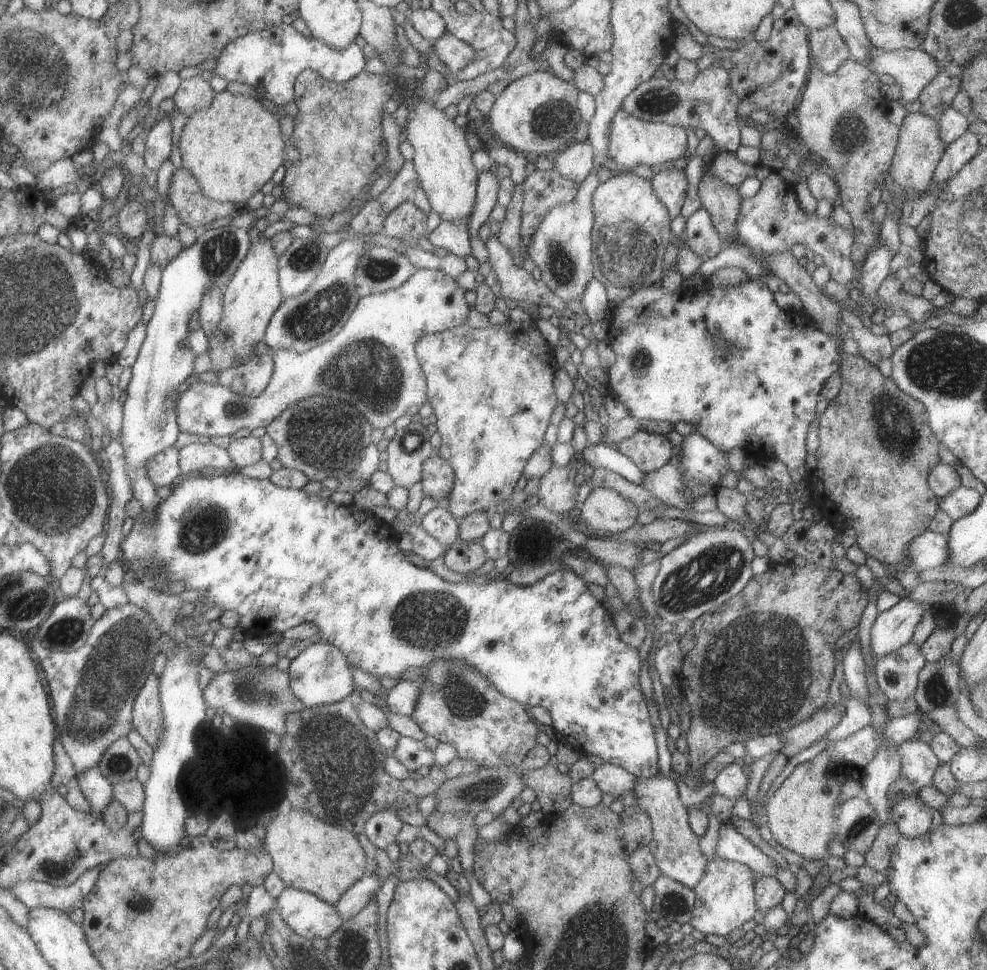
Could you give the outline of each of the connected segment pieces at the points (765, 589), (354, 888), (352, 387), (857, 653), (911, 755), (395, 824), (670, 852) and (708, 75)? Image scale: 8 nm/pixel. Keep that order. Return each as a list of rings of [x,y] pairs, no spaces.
[[[769,562],[768,569],[765,570],[765,572],[761,574],[753,575],[749,582],[737,593],[734,594],[729,600],[726,600],[722,605],[718,606],[718,612],[711,612],[711,613],[703,613],[701,616],[697,617],[696,619],[693,619],[690,624],[690,629],[694,634],[694,645],[685,653],[682,654],[682,665],[681,670],[679,670],[678,674],[678,680],[677,684],[679,685],[679,688],[684,696],[685,702],[688,704],[688,714],[690,717],[690,724],[687,732],[685,733],[685,742],[687,744],[687,760],[688,760],[688,770],[691,770],[693,778],[695,778],[696,782],[700,783],[699,779],[702,775],[702,768],[703,765],[709,760],[712,759],[718,752],[721,752],[724,750],[725,746],[728,744],[731,744],[732,742],[745,742],[746,740],[752,739],[754,736],[765,736],[765,735],[779,735],[783,731],[787,731],[789,728],[795,726],[796,724],[799,724],[799,722],[803,720],[807,720],[811,714],[813,714],[816,710],[819,710],[819,708],[823,708],[827,706],[827,700],[828,700],[828,688],[829,688],[829,681],[831,680],[831,677],[833,676],[833,668],[835,668],[835,657],[834,655],[834,642],[843,634],[845,631],[857,626],[860,621],[860,616],[862,615],[863,609],[865,608],[865,605],[867,604],[867,596],[866,592],[861,590],[861,584],[859,583],[859,580],[857,580],[857,577],[853,574],[843,574],[841,571],[838,571],[837,569],[828,569],[825,567],[820,567],[814,564],[806,564],[802,568],[798,568],[797,566],[794,566],[791,562],[789,563],[773,563]]]
[[[363,875],[357,882],[354,882],[333,904],[335,912],[342,920],[347,920],[356,915],[363,905],[381,887],[376,875]]]
[[[416,269],[397,288],[359,297],[341,330],[326,343],[314,346],[302,353],[274,349],[274,369],[267,386],[254,397],[244,397],[219,383],[195,381],[180,391],[175,405],[178,430],[196,436],[229,436],[240,428],[253,430],[266,426],[293,403],[321,395],[354,406],[371,425],[383,430],[399,416],[412,417],[427,400],[426,378],[417,360],[414,344],[419,337],[465,324],[470,307],[465,303],[466,290],[453,277],[434,269]]]
[[[857,640],[850,643],[841,658],[842,676],[848,691],[851,696],[860,696],[866,704],[868,692],[866,680],[864,679],[865,661],[865,649],[860,646]]]
[[[917,738],[903,741],[897,747],[900,756],[900,777],[908,780],[918,790],[933,784],[933,774],[940,761],[929,745]]]
[[[380,806],[379,810],[365,821],[364,833],[376,849],[385,851],[389,844],[396,843],[395,837],[403,825],[398,810],[387,806],[383,809]]]
[[[636,777],[634,788],[636,804],[646,812],[652,826],[652,839],[648,844],[661,875],[693,888],[704,873],[707,859],[699,851],[698,836],[688,825],[688,810],[677,795],[675,783],[669,777]]]
[[[712,64],[698,71],[691,81],[667,80],[661,75],[654,75],[627,94],[621,108],[645,122],[667,123],[693,130],[701,128],[712,138],[719,153],[734,153],[740,145],[740,128],[735,116],[739,102],[739,97],[730,89],[727,71]]]

